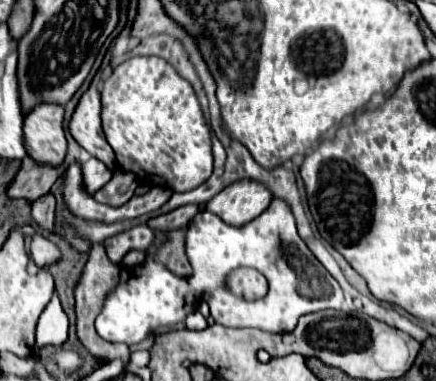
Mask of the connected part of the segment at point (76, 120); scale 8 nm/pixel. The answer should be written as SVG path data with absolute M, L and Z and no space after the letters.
M93 82L89 90L81 96L79 106L69 122L69 130L73 138L97 160L115 170L115 152L109 148L107 138L103 136L101 126L101 96L99 86Z

